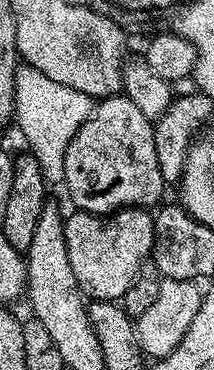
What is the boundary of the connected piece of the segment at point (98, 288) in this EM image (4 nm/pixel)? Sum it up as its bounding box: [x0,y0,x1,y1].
[64,206,154,302]

